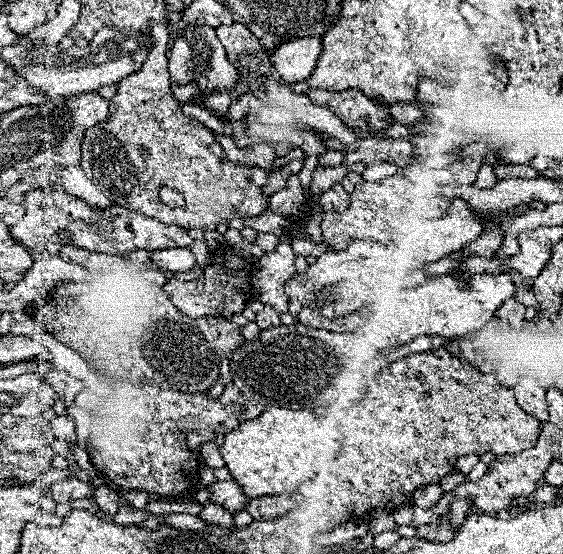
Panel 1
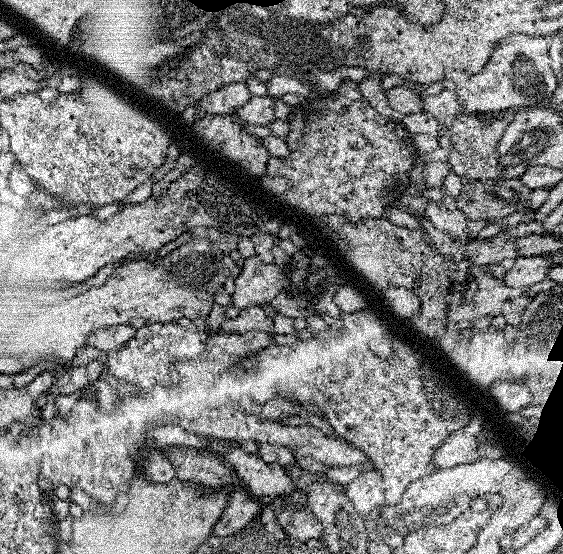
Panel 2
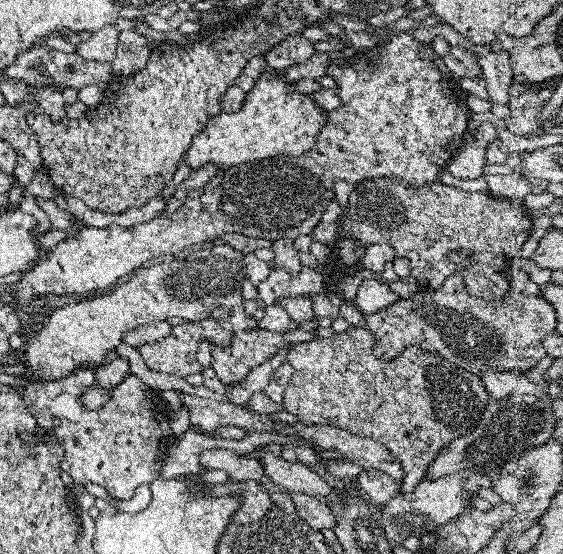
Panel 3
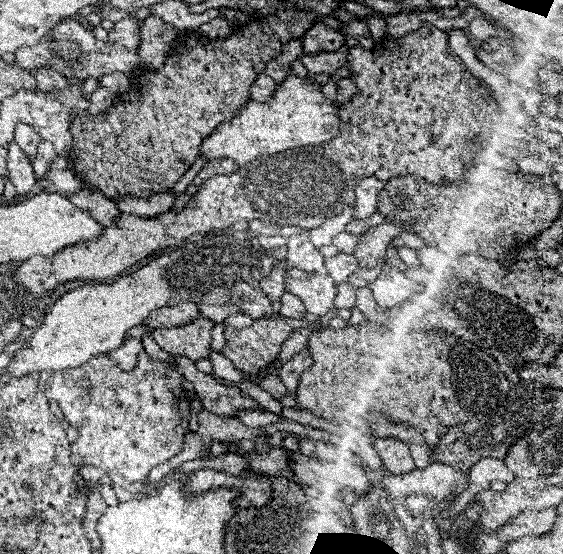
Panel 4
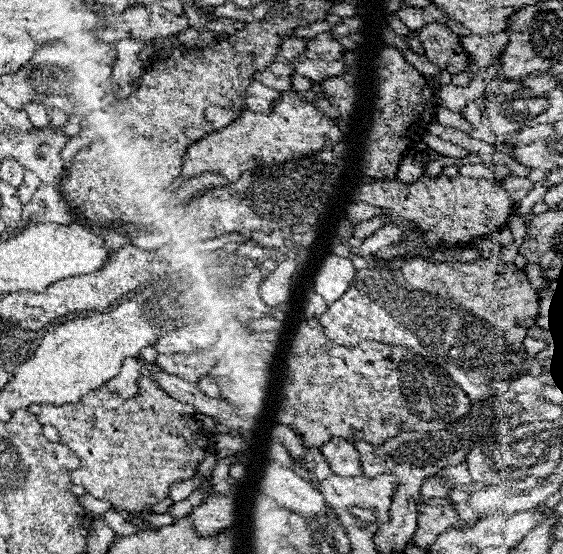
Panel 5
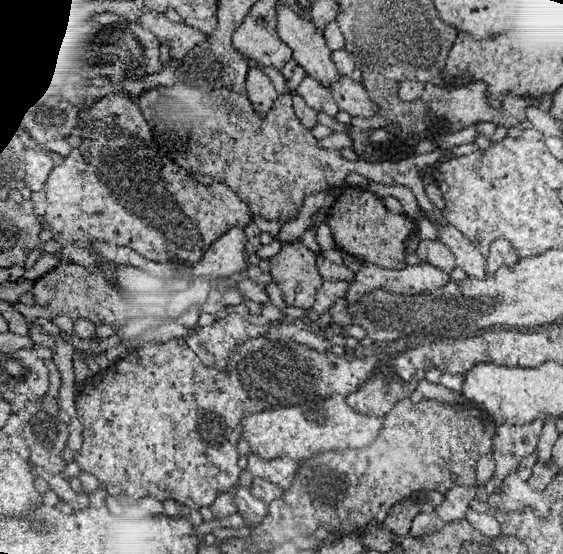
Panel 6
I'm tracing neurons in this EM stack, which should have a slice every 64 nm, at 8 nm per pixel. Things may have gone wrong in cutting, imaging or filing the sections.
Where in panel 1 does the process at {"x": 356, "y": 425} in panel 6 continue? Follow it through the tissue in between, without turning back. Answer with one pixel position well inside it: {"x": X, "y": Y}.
{"x": 269, "y": 455}

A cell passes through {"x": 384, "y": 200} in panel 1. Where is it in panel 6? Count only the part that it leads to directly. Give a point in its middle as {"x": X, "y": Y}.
{"x": 436, "y": 254}

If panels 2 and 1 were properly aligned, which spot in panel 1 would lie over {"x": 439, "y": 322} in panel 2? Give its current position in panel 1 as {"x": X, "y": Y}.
{"x": 55, "y": 282}

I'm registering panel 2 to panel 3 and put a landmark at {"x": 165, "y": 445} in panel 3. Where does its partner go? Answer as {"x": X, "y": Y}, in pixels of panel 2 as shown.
{"x": 143, "y": 451}

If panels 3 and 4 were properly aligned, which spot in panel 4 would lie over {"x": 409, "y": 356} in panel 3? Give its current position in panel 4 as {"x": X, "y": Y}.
{"x": 431, "y": 334}

